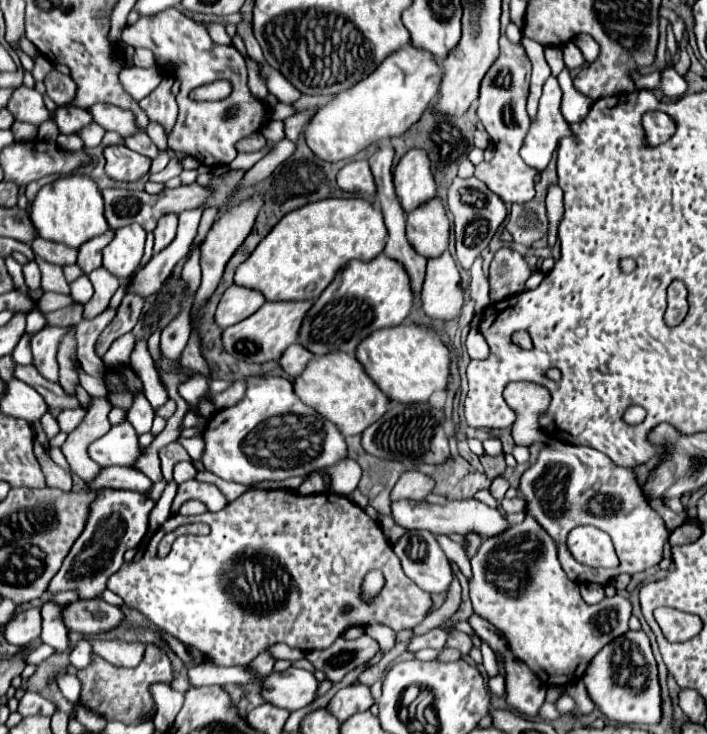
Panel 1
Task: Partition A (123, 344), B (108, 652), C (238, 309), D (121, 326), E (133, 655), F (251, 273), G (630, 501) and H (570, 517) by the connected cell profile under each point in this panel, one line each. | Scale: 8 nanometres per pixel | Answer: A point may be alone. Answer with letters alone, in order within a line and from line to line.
A
B E
C
D
F
G H

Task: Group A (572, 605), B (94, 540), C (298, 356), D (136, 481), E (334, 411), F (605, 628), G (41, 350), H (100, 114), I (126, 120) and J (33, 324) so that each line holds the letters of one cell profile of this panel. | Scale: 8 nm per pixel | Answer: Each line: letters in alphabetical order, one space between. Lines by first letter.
A F
B
C
D
E
G
H I
J

